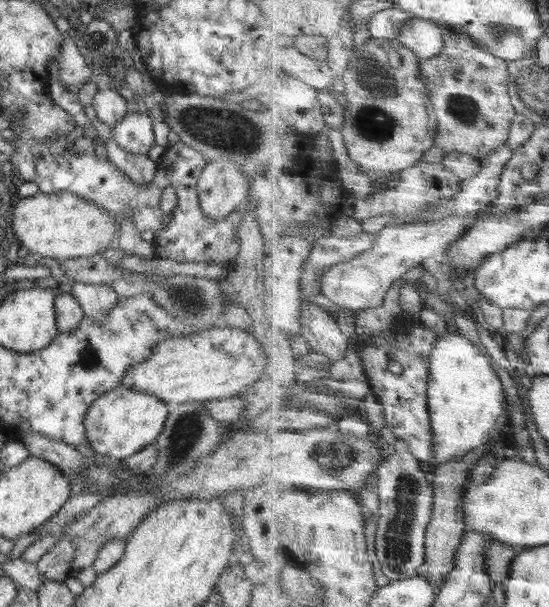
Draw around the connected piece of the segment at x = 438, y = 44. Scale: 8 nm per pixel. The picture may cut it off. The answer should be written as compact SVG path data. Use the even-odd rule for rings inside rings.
M416 17L400 27L400 35L396 39L422 58L430 59L444 51L447 30L442 24Z

